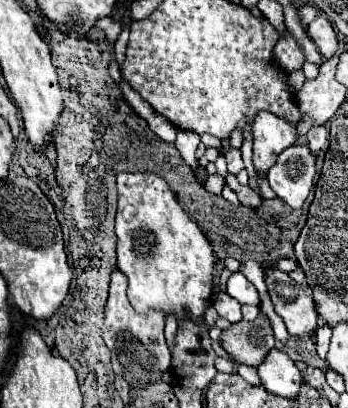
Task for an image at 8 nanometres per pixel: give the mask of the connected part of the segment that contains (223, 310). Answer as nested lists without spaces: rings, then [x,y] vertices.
[[[218,292],[216,300],[214,300],[214,308],[218,310],[218,314],[222,318],[226,318],[228,322],[240,322],[242,320],[242,312],[240,312],[240,304],[230,298],[226,292]]]

